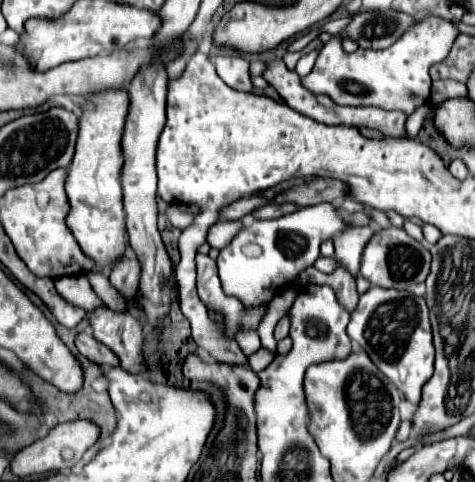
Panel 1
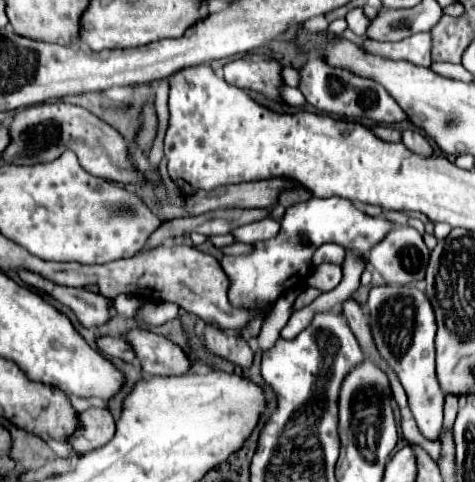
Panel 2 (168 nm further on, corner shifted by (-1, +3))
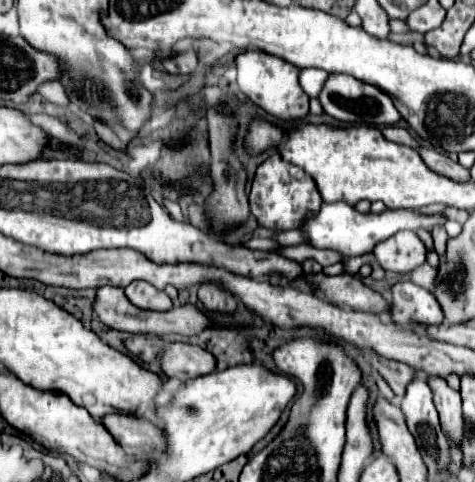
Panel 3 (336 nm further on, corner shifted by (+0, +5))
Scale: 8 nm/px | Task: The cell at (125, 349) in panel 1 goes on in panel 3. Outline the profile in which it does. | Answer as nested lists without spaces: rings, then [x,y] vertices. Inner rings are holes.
[[[167,343],[157,359],[167,377],[175,377],[181,381],[215,371],[213,355],[189,343]]]

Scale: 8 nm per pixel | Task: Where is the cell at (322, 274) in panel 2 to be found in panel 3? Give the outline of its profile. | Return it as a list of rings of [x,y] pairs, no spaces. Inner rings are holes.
[[[369,253],[369,255],[363,255],[363,257],[347,257],[347,259],[343,261],[343,271],[355,277],[355,275],[359,273],[359,267],[365,265],[365,263],[369,263],[371,259],[373,259],[371,253]]]

